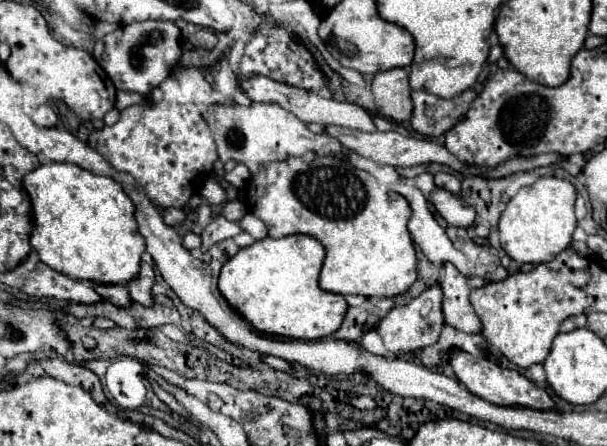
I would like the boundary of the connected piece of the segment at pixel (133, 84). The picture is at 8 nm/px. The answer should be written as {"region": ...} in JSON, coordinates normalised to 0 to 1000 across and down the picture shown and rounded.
{"region":[[[232,47],[193,61],[153,105],[157,137],[176,159],[193,200],[245,213],[252,195],[278,173],[298,128],[298,74],[285,47]]]}

